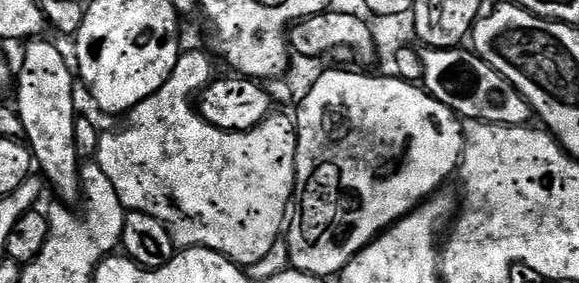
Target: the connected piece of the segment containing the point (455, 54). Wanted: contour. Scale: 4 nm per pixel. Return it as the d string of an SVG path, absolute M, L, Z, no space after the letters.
M423 46L419 50L423 61L423 86L435 101L454 115L468 121L501 123L505 126L526 125L533 116L531 106L500 73L479 57L471 48L438 50Z

